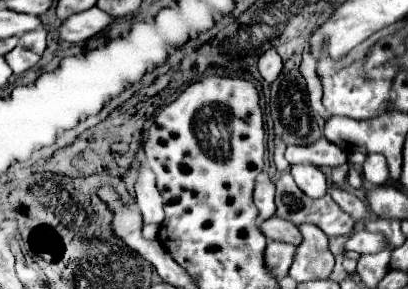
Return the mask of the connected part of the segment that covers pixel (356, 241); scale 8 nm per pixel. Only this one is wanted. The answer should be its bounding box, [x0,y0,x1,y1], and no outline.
[345,231,387,253]

